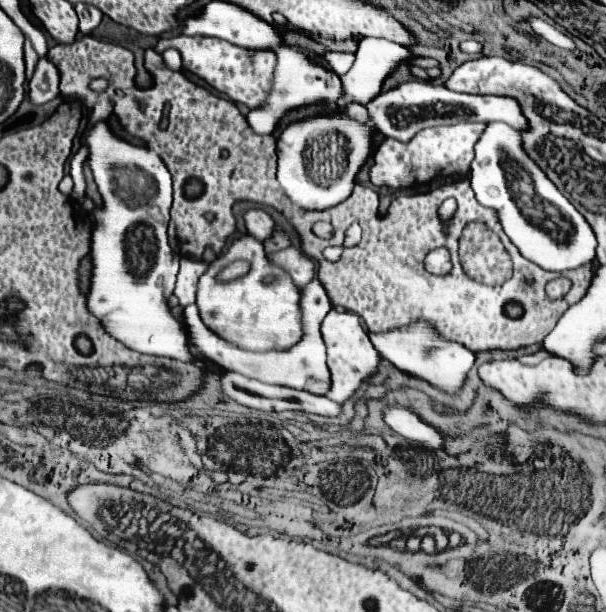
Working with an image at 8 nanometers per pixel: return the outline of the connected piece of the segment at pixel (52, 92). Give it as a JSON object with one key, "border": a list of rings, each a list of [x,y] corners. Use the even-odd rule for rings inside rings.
{"border":[[[40,58],[34,76],[30,78],[30,100],[34,104],[44,104],[54,100],[60,94],[58,82],[60,82],[58,68],[48,58]]]}

